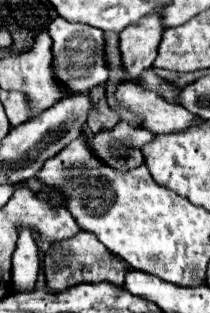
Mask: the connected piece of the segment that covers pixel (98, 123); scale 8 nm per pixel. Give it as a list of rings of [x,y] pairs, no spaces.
[[[104,86],[92,88],[90,96],[92,96],[92,102],[94,102],[94,106],[90,110],[90,116],[88,116],[90,132],[98,132],[102,128],[112,128],[116,122],[120,122],[120,116],[106,102]]]

